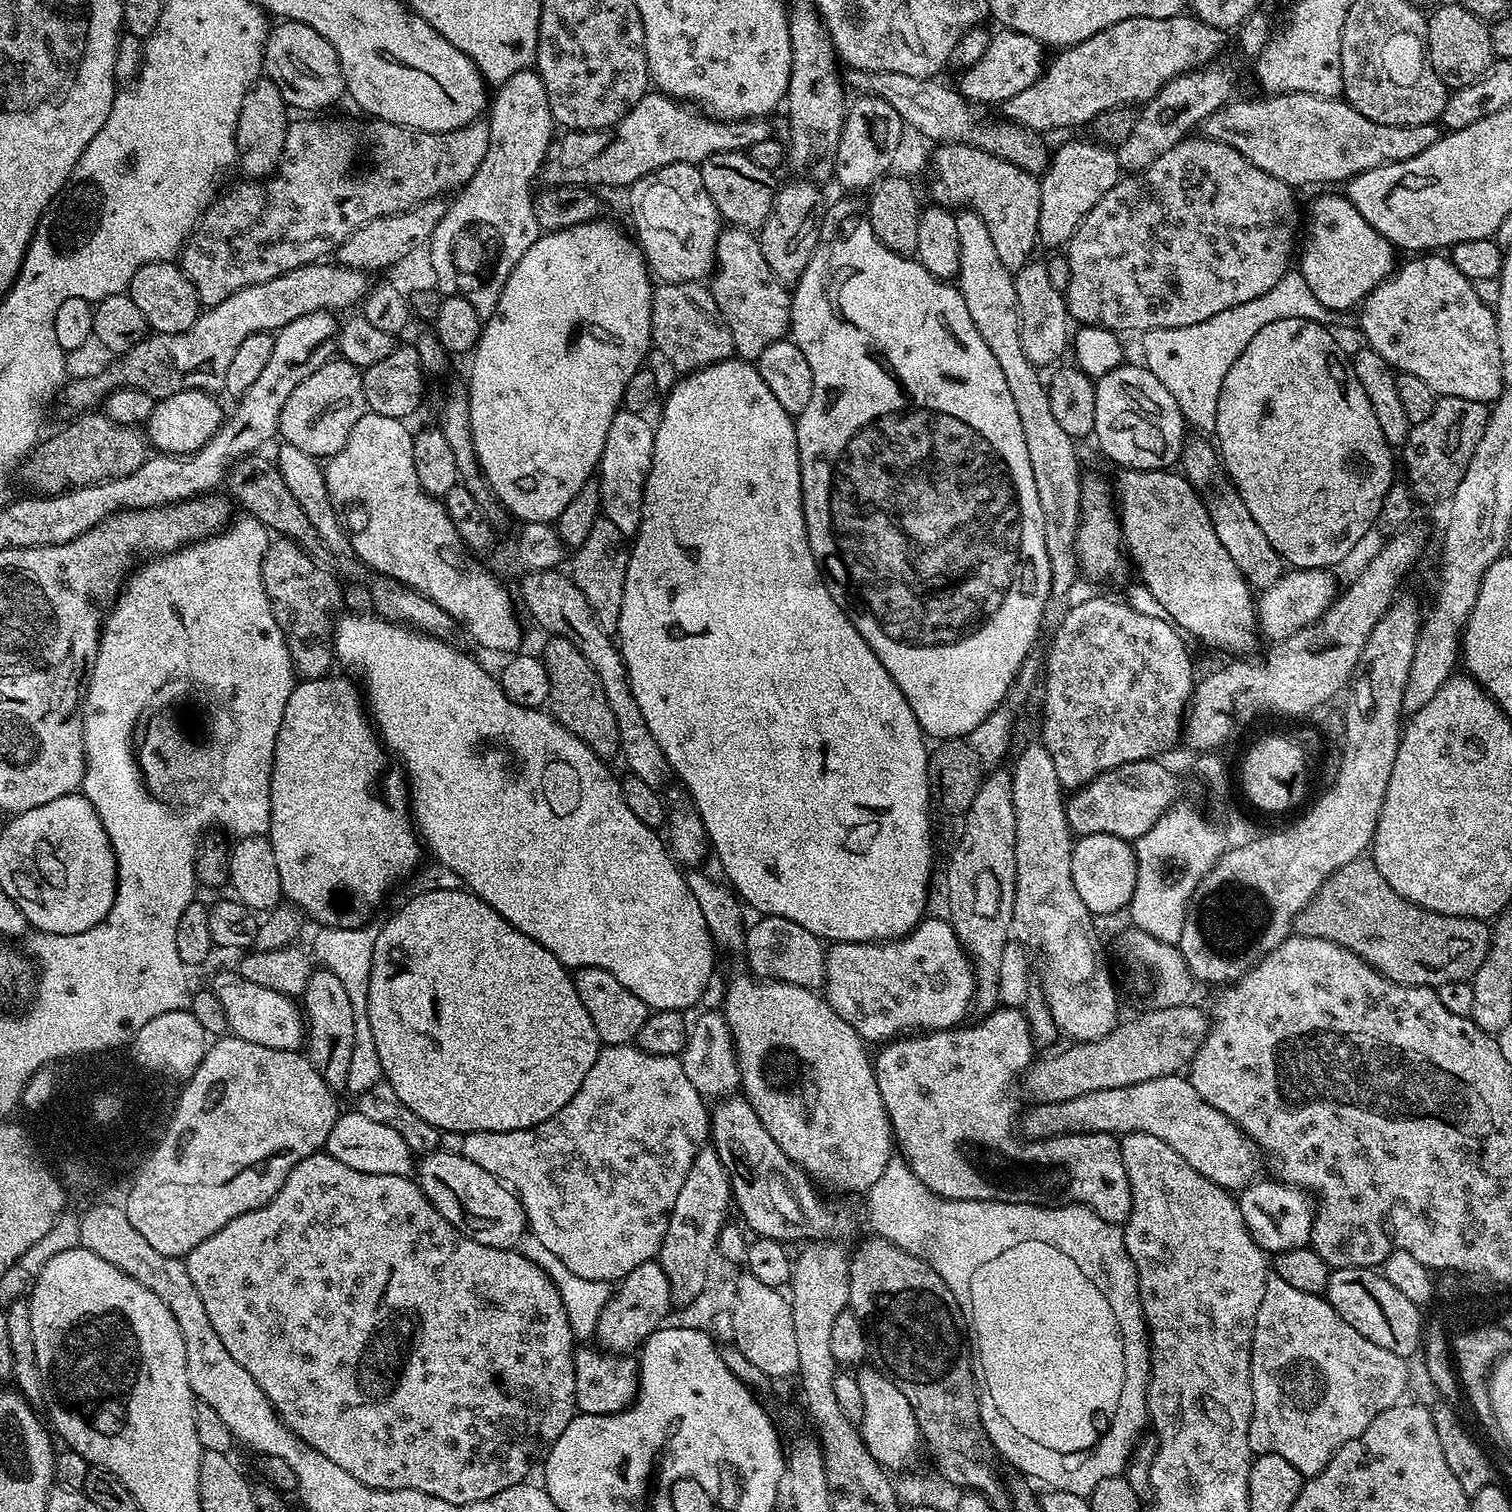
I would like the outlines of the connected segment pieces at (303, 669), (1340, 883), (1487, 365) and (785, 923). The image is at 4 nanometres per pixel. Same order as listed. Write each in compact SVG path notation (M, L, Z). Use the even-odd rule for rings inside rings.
M280 538L269 547L268 553L264 555L264 565L262 566L264 575L264 589L272 607L277 613L292 616L292 629L289 627L286 632L288 649L292 652L292 662L295 671L303 679L319 680L331 673L334 668L334 615L332 611L340 604L344 592L340 589L340 584L312 557L305 549L301 548L295 540Z
M1371 858L1346 862L1333 876L1328 876L1314 898L1296 915L1295 935L1326 938L1358 954L1374 970L1386 978L1406 986L1441 988L1446 982L1471 981L1484 962L1491 948L1492 929L1485 921L1438 914L1400 896L1378 870Z
M1436 254L1440 256L1420 256L1417 260L1408 260L1404 265L1402 263L1395 269L1391 276L1388 279L1382 281L1365 299L1363 303L1359 305L1358 313L1360 312L1360 328L1364 331L1364 336L1366 339L1367 347L1372 348L1375 352L1378 353L1380 357L1382 357L1385 362L1388 364L1389 368L1395 370L1397 373L1409 372L1410 374L1414 374L1414 378L1422 378L1422 382L1426 382L1426 386L1430 386L1430 390L1435 392L1437 397L1442 396L1453 396L1454 398L1470 398L1470 402L1482 402L1483 404L1491 405L1495 400L1500 397L1500 392L1504 389L1504 378L1502 372L1502 354L1498 350L1498 334L1496 333L1496 313L1493 311L1491 307L1488 308L1484 305L1484 300L1482 297L1476 293L1477 285L1473 283L1473 281L1468 280L1466 278L1466 274L1462 274L1462 270L1458 270L1458 266L1454 266L1452 264L1451 259L1447 255L1444 254Z
M761 915L759 919L744 934L742 952L748 955L751 975L761 980L781 980L787 984L803 985L807 985L812 976L811 987L823 989L825 941L810 934L810 930L805 930L803 926L798 926L798 922L790 922L790 918Z

